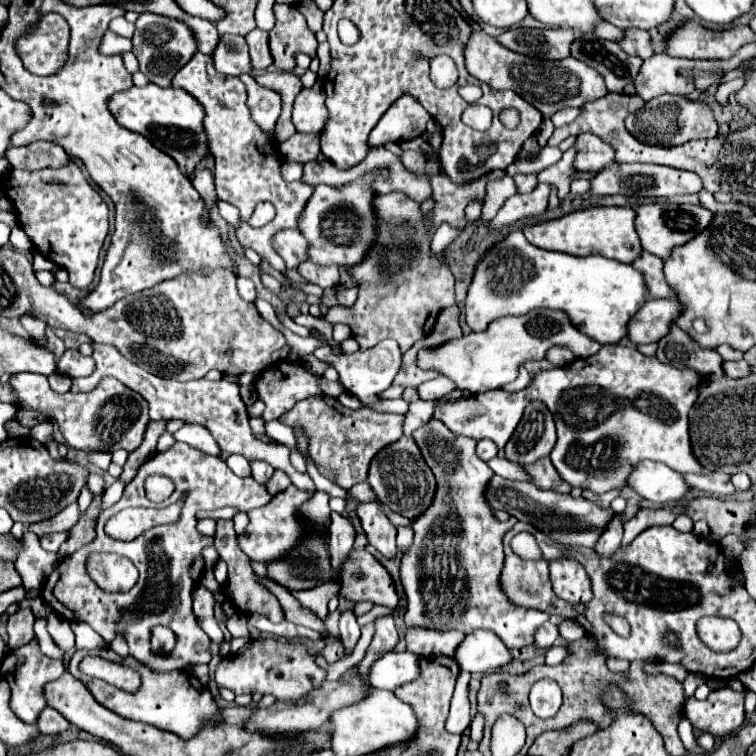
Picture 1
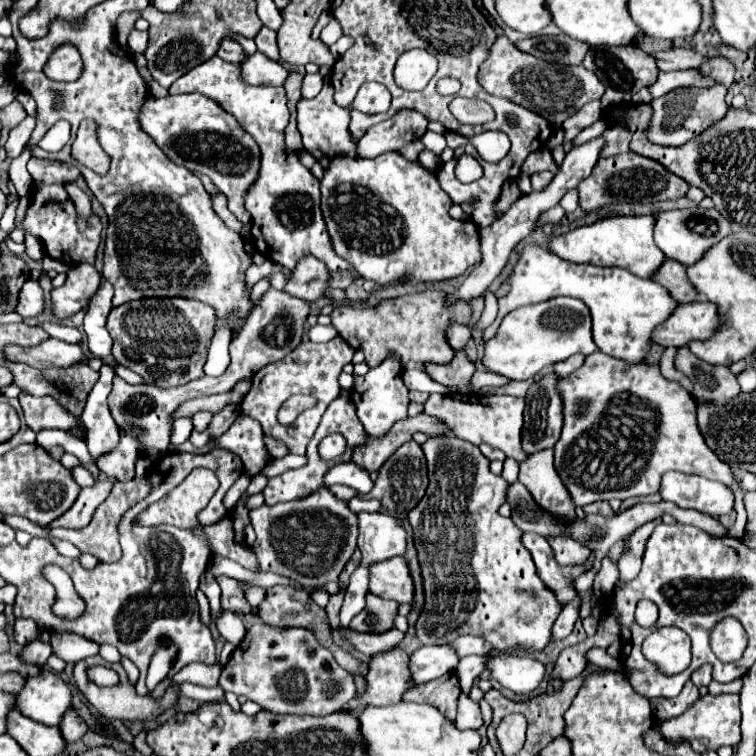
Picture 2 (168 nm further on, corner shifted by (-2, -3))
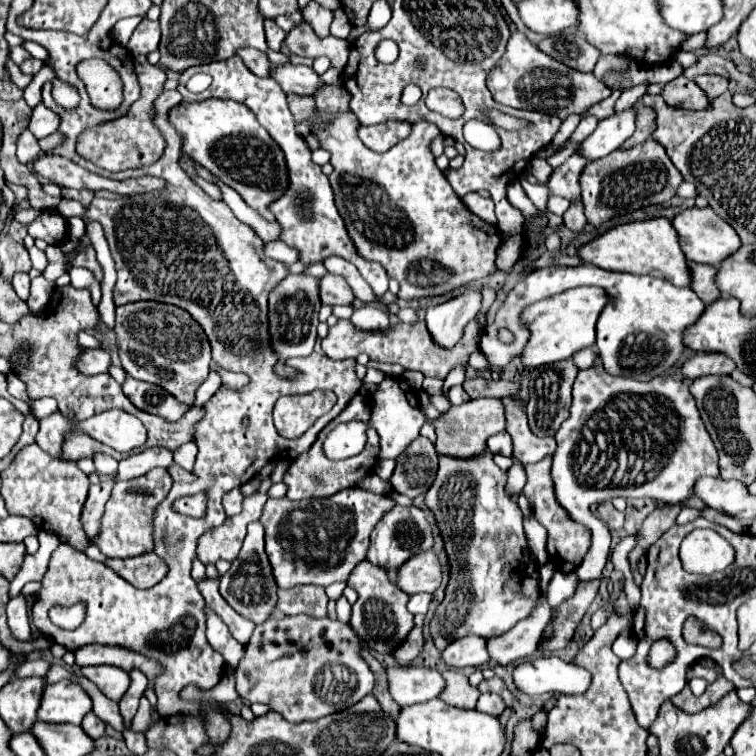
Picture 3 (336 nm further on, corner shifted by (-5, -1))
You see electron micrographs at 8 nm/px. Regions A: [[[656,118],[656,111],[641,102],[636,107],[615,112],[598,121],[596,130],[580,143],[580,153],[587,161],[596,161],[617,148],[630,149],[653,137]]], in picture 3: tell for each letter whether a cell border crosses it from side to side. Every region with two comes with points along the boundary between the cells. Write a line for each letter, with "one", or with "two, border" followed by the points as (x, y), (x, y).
A: two, border (636, 107), (635, 129), (621, 144), (621, 147)

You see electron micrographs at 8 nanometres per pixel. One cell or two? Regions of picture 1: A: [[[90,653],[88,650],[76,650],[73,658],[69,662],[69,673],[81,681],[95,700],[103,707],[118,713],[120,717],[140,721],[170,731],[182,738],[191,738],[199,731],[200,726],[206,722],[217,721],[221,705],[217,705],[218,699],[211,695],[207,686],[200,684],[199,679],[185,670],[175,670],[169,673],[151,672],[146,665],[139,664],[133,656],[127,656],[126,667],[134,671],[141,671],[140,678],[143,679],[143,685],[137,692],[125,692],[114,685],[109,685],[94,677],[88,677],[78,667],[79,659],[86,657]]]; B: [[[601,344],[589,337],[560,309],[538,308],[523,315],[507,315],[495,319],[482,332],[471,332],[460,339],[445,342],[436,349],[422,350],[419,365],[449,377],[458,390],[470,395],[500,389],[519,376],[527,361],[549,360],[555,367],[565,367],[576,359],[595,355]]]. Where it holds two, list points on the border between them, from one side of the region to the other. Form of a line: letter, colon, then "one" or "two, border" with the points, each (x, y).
A: one
B: two, border (546, 357), (545, 354), (552, 347), (557, 346), (566, 347), (576, 358)

